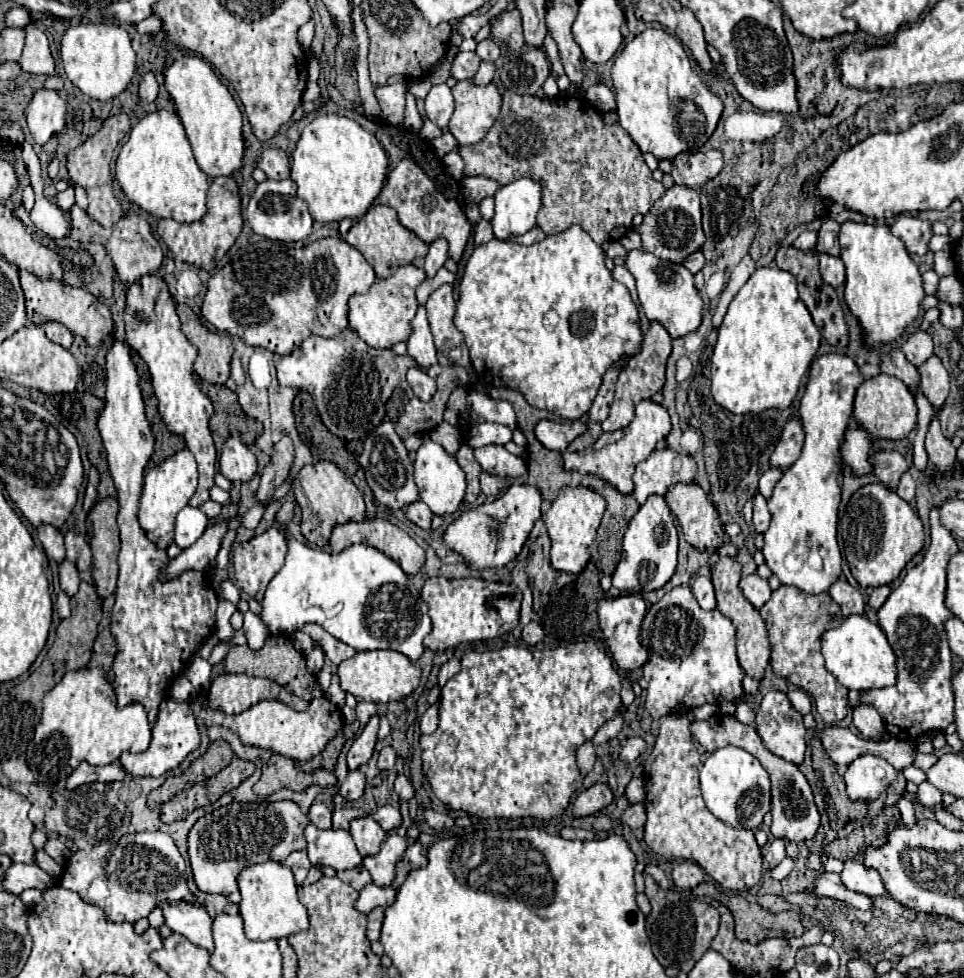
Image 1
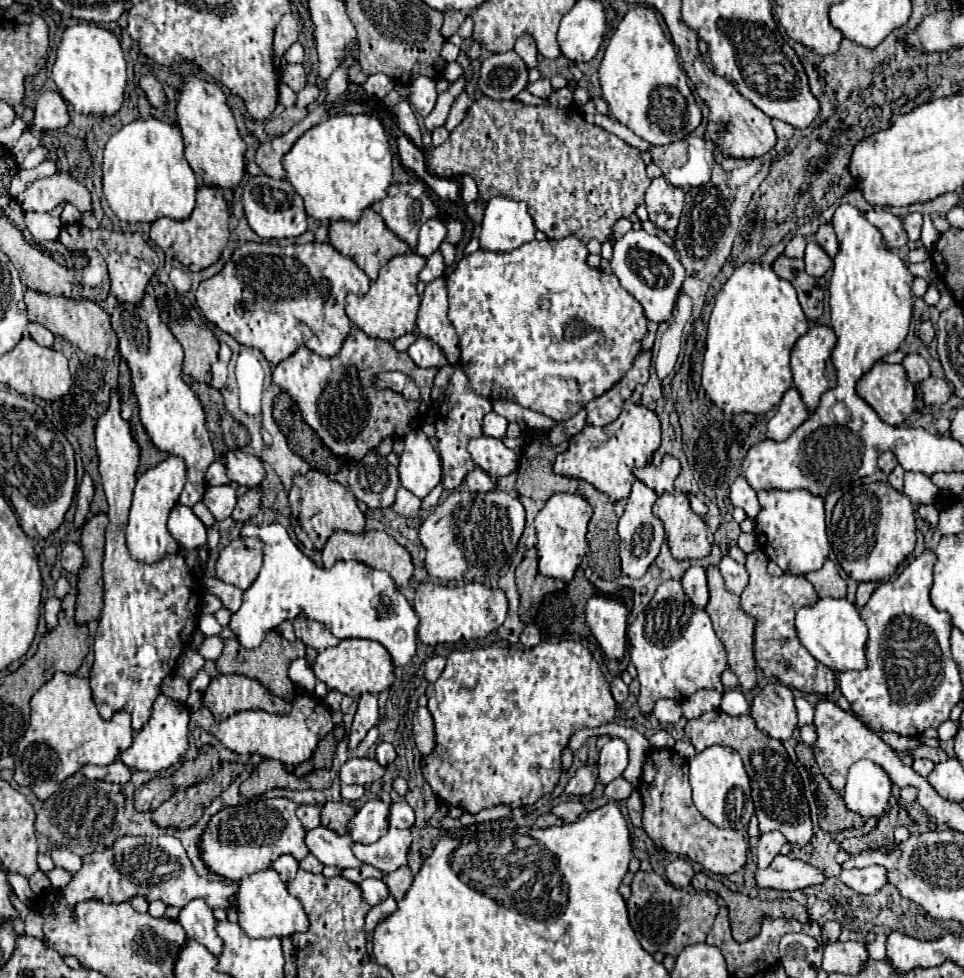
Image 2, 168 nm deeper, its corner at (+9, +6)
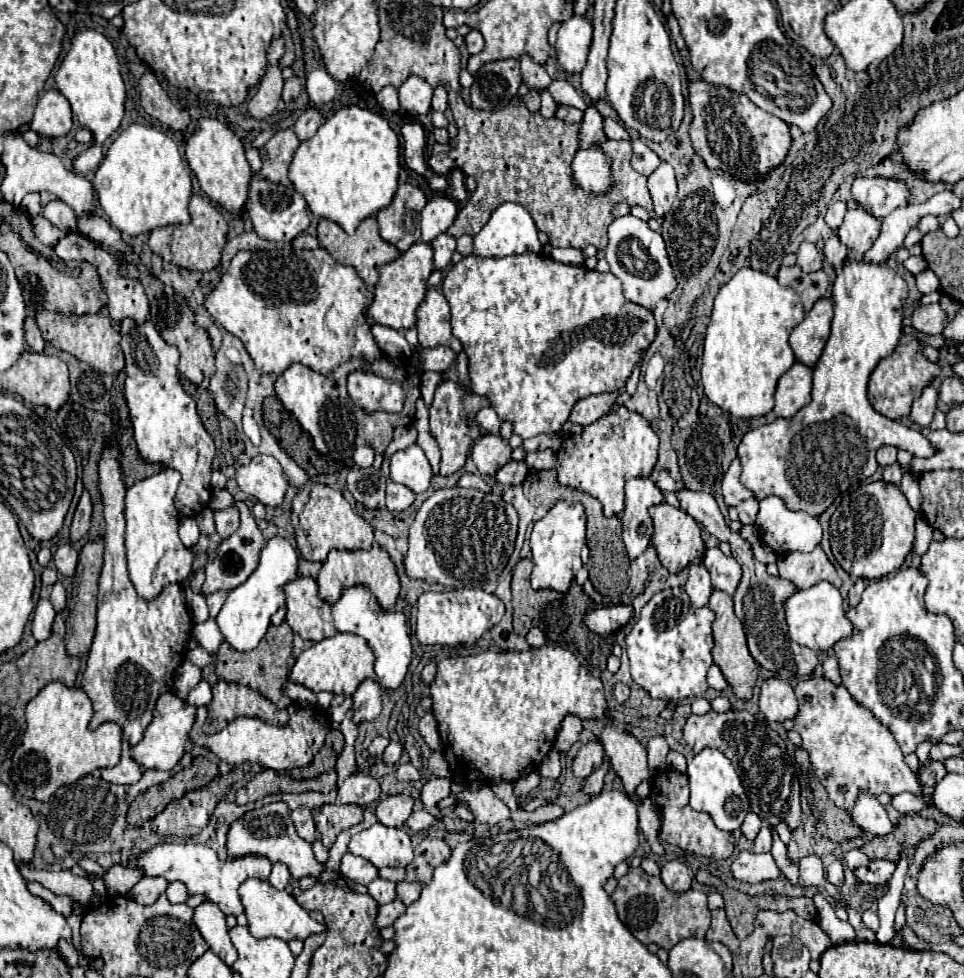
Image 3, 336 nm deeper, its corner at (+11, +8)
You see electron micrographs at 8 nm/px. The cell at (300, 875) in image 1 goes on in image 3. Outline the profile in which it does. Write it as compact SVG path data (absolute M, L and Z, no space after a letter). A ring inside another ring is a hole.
M282 862L272 864L272 874L270 874L268 882L270 882L274 888L284 890L286 884L288 884L288 880L290 880L290 870L288 870L288 866L284 866Z

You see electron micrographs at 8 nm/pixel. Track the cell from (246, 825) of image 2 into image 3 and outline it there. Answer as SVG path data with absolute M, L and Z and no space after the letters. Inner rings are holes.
M272 802L262 808L254 808L234 820L230 824L228 836L226 836L226 848L228 848L228 858L242 858L244 854L260 854L268 858L270 862L284 862L290 868L292 878L304 878L304 876L318 876L318 882L328 882L334 880L340 886L346 888L346 884L340 880L338 874L326 872L324 864L318 864L312 852L312 844L304 842L296 834L296 826L292 826L290 820L290 808L286 802Z

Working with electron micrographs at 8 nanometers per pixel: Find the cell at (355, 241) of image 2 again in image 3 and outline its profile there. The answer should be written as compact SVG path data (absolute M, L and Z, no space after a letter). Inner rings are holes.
M370 216L364 222L360 222L358 230L352 236L346 234L336 222L332 222L332 220L320 220L320 224L318 224L318 240L332 254L332 258L336 262L348 264L348 266L356 266L358 274L362 276L362 280L364 280L364 284L368 288L374 288L374 284L378 282L378 268L384 266L384 264L388 264L388 262L392 262L392 260L396 260L400 256L398 248L394 244L386 242L380 236L376 216Z

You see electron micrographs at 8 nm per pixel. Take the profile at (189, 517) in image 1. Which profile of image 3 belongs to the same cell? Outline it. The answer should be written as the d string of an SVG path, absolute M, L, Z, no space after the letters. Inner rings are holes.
M182 518L180 526L178 526L178 534L180 534L180 540L184 542L184 546L192 548L200 538L200 530L198 530L196 520L194 518Z

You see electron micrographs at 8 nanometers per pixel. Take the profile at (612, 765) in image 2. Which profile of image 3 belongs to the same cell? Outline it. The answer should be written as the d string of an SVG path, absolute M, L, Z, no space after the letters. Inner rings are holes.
M606 756L604 758L604 762L602 762L602 766L598 768L598 770L594 770L588 778L586 778L586 782L584 782L584 792L586 794L600 794L602 792L602 786L604 786L604 776L608 774L608 770L610 770L610 758Z

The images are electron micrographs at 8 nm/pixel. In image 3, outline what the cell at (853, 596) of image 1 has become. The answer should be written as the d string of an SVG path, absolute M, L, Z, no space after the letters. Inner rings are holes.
M820 546L810 554L802 554L802 552L786 554L784 558L778 560L778 568L780 568L780 578L794 582L796 588L800 590L812 588L816 582L822 580L832 582L836 588L840 588L842 584L834 564L828 560L828 556Z

